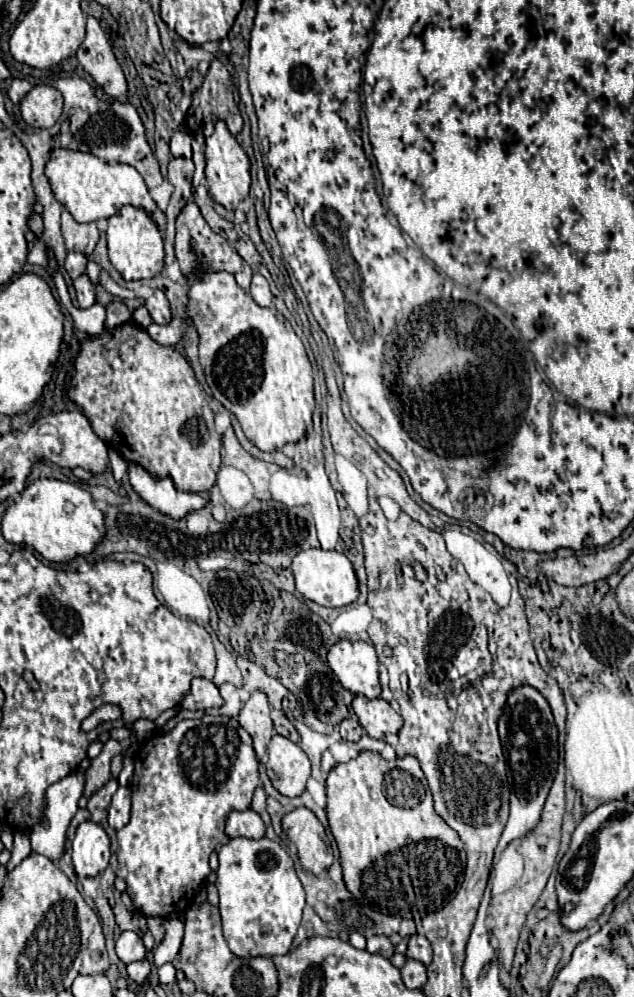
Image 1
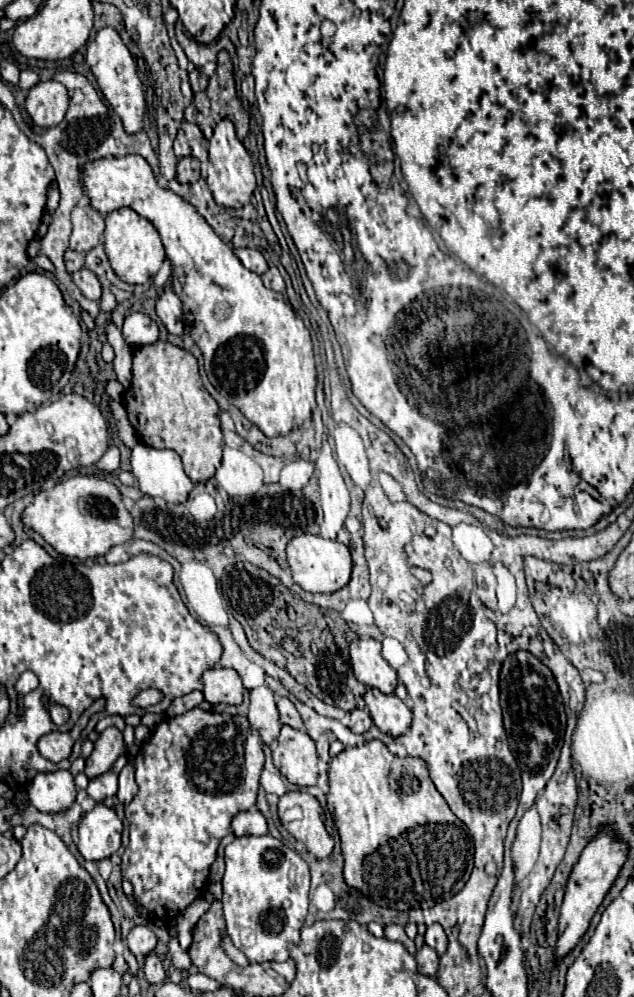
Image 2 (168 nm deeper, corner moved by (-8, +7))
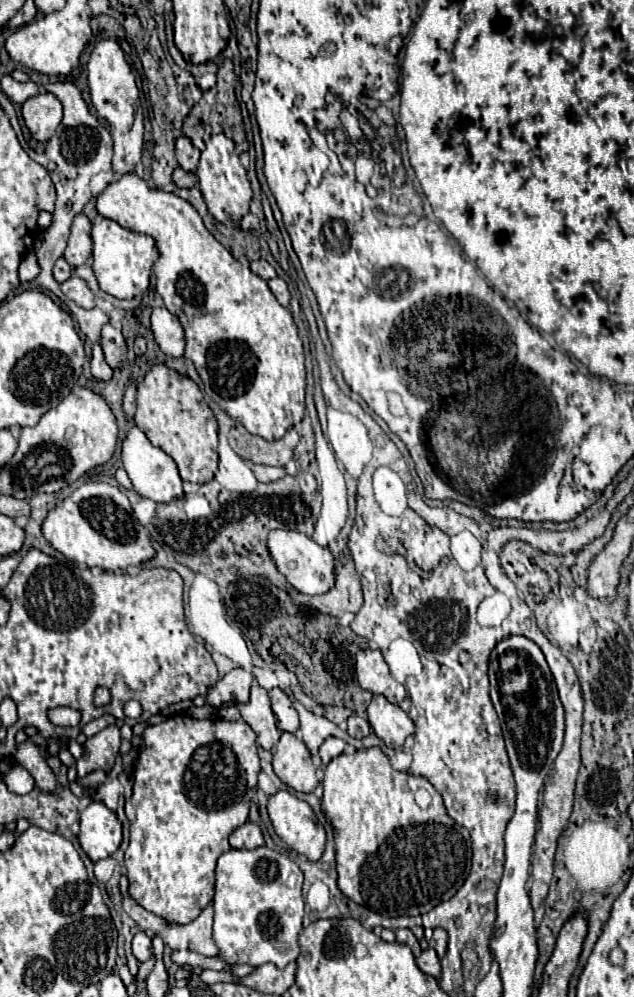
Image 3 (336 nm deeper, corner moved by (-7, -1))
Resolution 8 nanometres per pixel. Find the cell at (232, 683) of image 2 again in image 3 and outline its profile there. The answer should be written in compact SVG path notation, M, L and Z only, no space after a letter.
M235 668L231 670L225 678L221 678L215 688L209 688L207 694L207 702L211 706L221 706L227 700L235 700L235 702L247 702L249 700L249 688L255 682L255 676L251 674L251 670L245 668Z

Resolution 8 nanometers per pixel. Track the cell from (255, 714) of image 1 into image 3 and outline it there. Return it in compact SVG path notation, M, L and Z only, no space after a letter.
M255 684L251 688L251 698L247 704L237 704L243 720L255 730L257 744L265 750L271 750L273 744L281 738L281 732L275 726L275 716L269 702L269 692Z

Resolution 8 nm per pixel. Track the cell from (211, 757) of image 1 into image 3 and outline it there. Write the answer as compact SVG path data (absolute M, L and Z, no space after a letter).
M179 714L145 728L143 750L139 752L133 772L133 796L125 802L131 832L129 848L125 850L125 864L129 894L137 904L175 924L187 924L201 914L201 910L213 900L215 860L231 850L231 832L249 818L249 804L257 790L259 770L255 732L243 720L195 720Z

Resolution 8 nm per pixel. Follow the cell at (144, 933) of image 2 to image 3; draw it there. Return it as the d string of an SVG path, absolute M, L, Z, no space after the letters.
M137 932L133 938L133 956L139 962L145 962L153 956L153 946L151 946L151 936L145 932Z

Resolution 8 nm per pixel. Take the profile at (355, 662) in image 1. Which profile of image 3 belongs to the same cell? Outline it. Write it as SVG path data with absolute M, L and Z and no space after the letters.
M371 648L361 650L357 654L355 672L361 688L373 694L383 694L393 704L401 704L405 700L407 690L389 674L389 666L381 650L371 650Z

